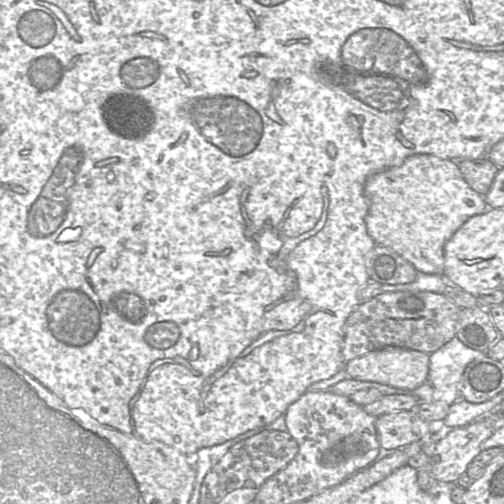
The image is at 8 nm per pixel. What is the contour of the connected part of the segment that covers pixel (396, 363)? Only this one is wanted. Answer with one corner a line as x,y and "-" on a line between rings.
387,346
347,362
345,369
352,379
377,382
395,388
415,389
427,379
429,355
420,351

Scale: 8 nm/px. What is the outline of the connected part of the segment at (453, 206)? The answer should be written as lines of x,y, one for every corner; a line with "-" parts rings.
428,154
412,155
399,166
371,175
365,183
364,195
368,203
365,222
370,237
376,244
401,255
417,271
428,274
443,274
447,241
469,218
488,209
484,196
469,186
455,160

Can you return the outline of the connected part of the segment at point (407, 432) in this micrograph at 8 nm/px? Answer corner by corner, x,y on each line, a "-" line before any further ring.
401,411
377,417
376,429
382,451
388,451
428,436
430,423
412,411

